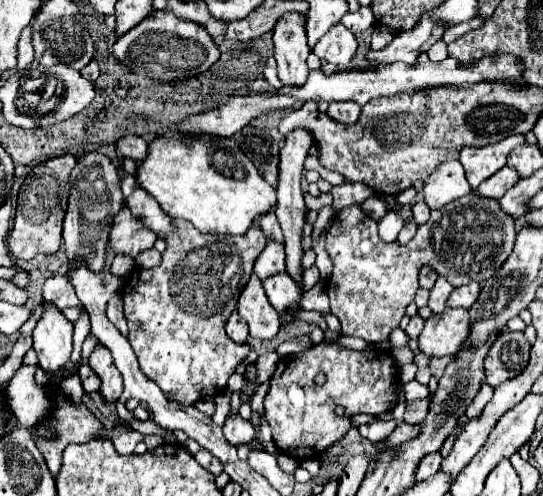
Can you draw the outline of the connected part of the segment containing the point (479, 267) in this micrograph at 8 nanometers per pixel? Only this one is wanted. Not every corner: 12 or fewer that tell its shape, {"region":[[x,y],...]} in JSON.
{"region":[[498,201],[432,211],[406,247],[346,207],[326,233],[342,335],[386,341],[432,265],[454,287],[502,267]]}

